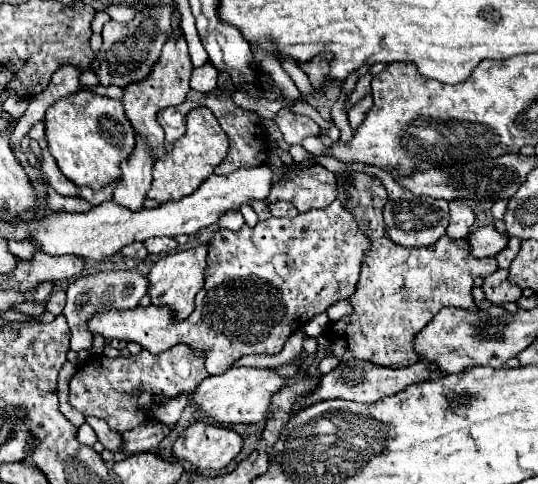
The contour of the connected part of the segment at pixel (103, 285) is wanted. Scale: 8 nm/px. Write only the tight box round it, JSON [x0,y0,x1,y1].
[63,272,147,350]

